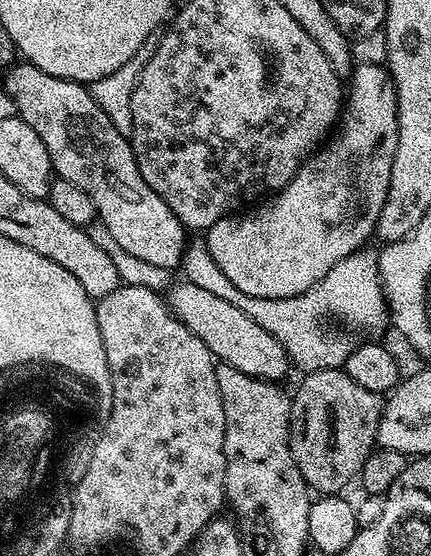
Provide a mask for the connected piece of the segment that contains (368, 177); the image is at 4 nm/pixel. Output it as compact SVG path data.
M355 64L348 78L340 120L329 140L298 168L297 175L276 195L241 215L220 219L205 230L204 240L212 259L216 259L216 267L220 267L244 295L256 295L260 299L295 297L320 283L340 259L363 248L377 230L378 216L388 195L397 142L398 104L389 69L385 65Z

